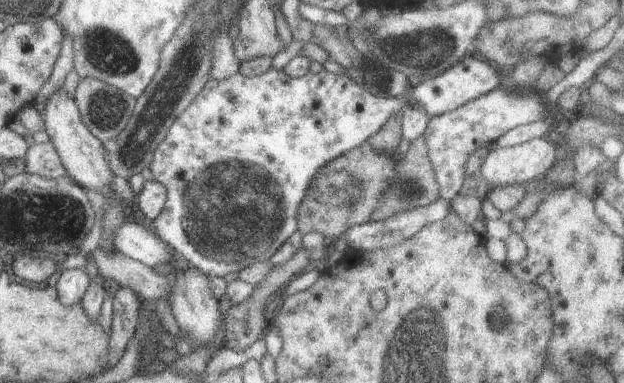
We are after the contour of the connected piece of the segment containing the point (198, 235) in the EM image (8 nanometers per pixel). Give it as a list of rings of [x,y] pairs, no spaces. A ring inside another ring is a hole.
[[[473,54],[461,57],[454,65],[445,69],[441,74],[433,78],[419,82],[419,84],[409,87],[404,96],[384,98],[374,96],[367,92],[362,82],[351,80],[346,74],[335,74],[329,71],[307,72],[300,77],[290,77],[285,75],[282,70],[269,69],[263,74],[254,77],[244,77],[238,72],[221,80],[207,79],[201,90],[197,91],[195,98],[191,100],[189,106],[177,115],[177,118],[166,130],[161,142],[156,144],[152,159],[149,161],[148,168],[151,172],[152,180],[160,182],[165,187],[166,199],[161,212],[153,219],[155,234],[161,242],[168,244],[175,253],[188,260],[191,265],[210,277],[221,277],[228,272],[240,271],[246,266],[259,261],[267,261],[270,256],[285,242],[286,238],[293,234],[297,229],[296,210],[302,201],[310,180],[317,169],[320,169],[326,162],[333,160],[337,155],[352,149],[354,146],[365,142],[372,134],[375,134],[391,116],[399,116],[399,112],[407,105],[419,105],[430,117],[460,107],[464,102],[474,99],[489,92],[495,87],[499,87],[506,82],[501,78],[501,74],[491,68],[493,64],[478,60]]]

